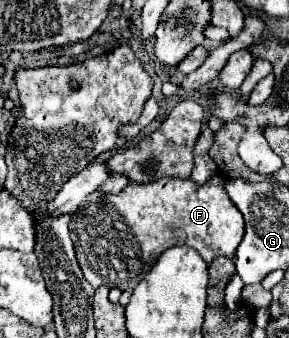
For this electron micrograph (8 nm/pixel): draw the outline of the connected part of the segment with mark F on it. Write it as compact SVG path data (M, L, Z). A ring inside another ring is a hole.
M222 176L210 178L206 184L198 186L192 180L180 178L160 178L146 184L130 184L120 194L90 194L86 202L72 214L70 220L70 238L76 248L78 264L84 272L84 278L92 288L108 286L120 290L134 290L142 278L154 266L154 260L168 248L174 246L174 236L182 236L186 246L196 248L206 262L212 262L218 256L234 256L236 248L244 236L244 218L236 210L234 202L226 194Z

